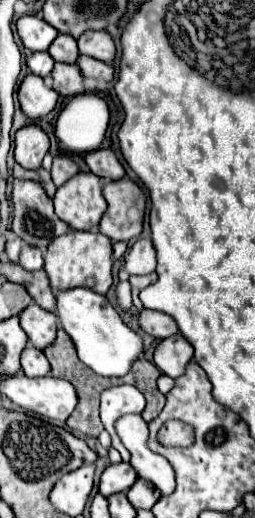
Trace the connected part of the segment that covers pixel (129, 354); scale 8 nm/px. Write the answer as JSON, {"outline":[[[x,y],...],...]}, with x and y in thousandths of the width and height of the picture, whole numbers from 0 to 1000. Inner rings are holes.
{"outline":[[[294,554],[271,562],[208,562],[216,566],[216,604],[239,616],[255,643],[286,654],[302,670],[310,693],[404,728],[475,728],[490,724],[522,697],[561,685],[553,651],[514,639],[482,620],[459,597],[388,566],[349,562],[333,554]]]}

